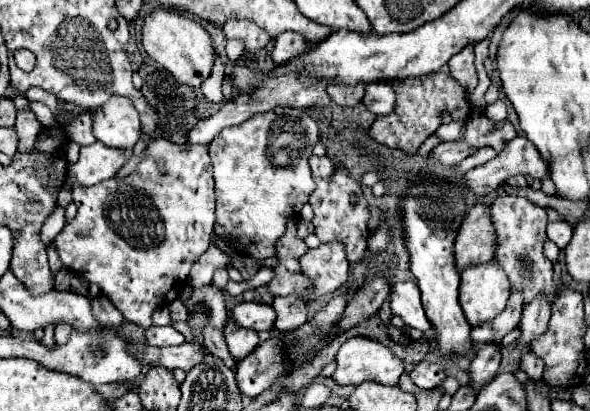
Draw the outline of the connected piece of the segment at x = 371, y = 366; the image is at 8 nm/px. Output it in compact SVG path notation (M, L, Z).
M355 336L341 346L341 350L337 354L337 370L333 374L333 380L341 386L355 386L355 384L361 384L363 380L373 380L373 382L379 382L385 386L397 386L399 376L403 372L405 372L405 362L401 358L397 358L387 346L383 346L371 338Z

